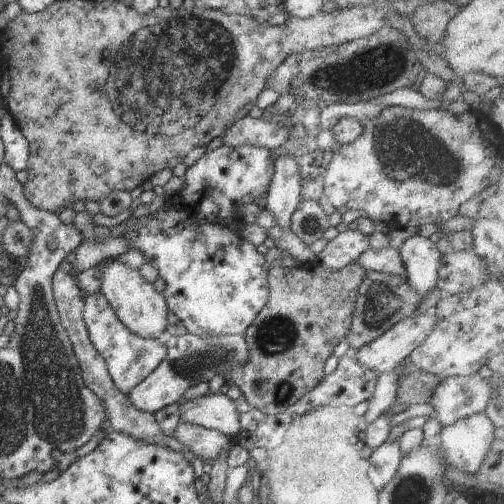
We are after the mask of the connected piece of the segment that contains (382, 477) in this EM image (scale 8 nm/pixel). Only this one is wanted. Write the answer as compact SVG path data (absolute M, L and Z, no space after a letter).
M400 438L387 440L383 445L371 451L368 462L370 463L367 477L370 482L380 490L388 484L397 473L403 454L400 451Z

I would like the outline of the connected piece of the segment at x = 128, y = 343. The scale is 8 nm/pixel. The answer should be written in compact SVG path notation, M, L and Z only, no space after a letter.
M98 291L85 295L83 299L83 321L89 332L91 343L96 352L105 360L116 388L128 394L141 380L144 380L167 355L165 340L145 339L130 332L122 325L112 310L106 297Z

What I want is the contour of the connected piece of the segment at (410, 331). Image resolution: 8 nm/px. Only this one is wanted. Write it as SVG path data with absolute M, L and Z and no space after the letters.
M433 311L403 318L388 332L356 349L355 357L359 363L379 375L395 371L427 339L435 322Z

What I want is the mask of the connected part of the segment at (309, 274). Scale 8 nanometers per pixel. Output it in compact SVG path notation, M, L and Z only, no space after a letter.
M320 262L270 268L267 272L267 303L243 333L249 350L248 360L231 370L227 377L228 385L238 386L252 408L270 416L280 415L316 388L323 381L324 362L332 356L336 345L346 338L350 330L359 286L366 273L356 263L339 271L329 271Z

